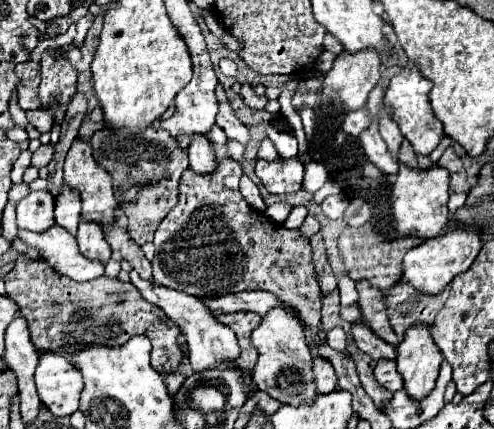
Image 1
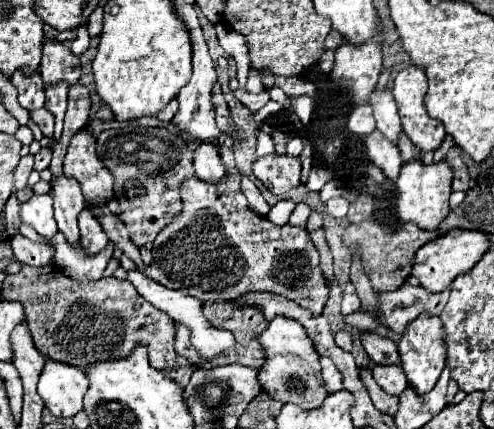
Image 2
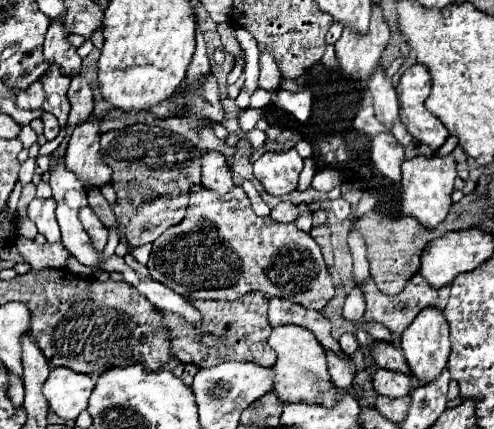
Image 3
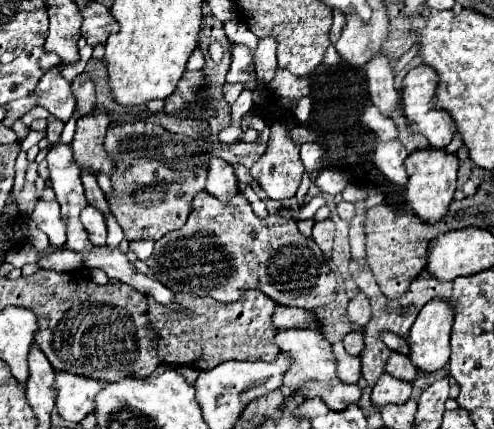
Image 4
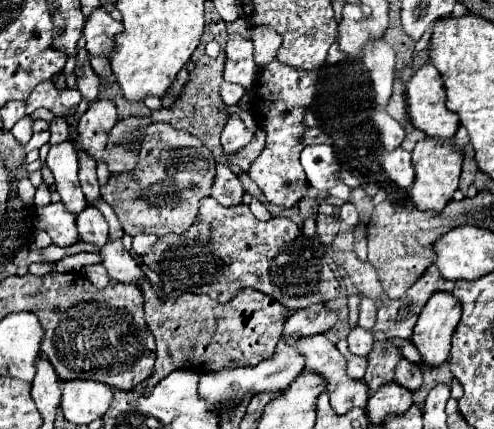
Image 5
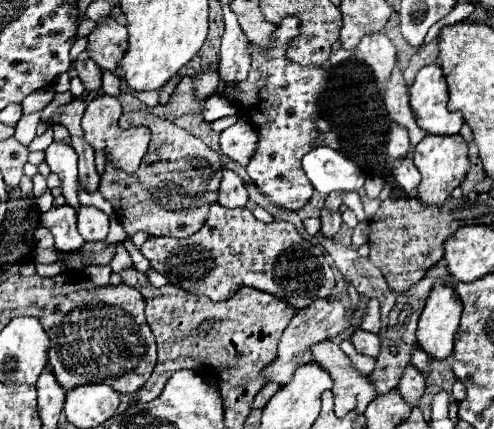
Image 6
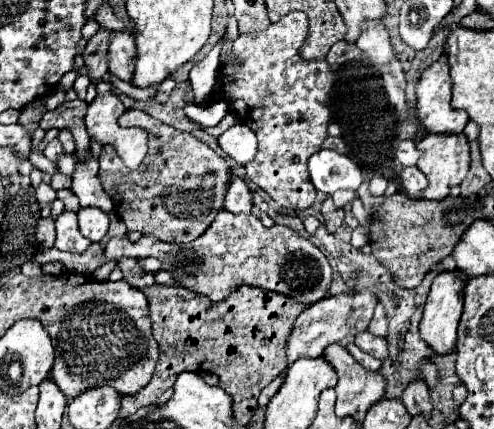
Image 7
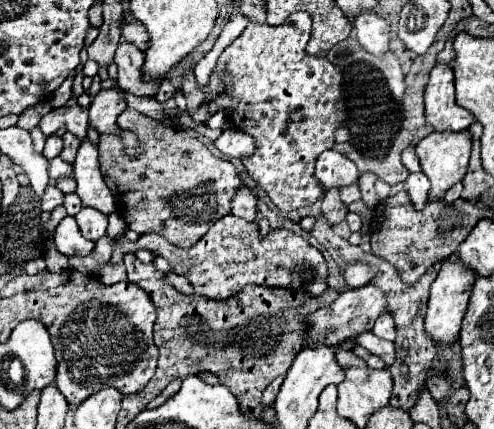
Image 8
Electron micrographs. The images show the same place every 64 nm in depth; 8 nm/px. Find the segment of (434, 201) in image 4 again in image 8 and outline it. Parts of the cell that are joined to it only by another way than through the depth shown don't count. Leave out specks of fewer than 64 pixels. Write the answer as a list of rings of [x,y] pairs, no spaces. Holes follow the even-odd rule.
[[[468,130],[460,132],[432,132],[424,140],[416,144],[416,154],[420,158],[422,172],[430,178],[432,188],[428,192],[428,200],[442,200],[454,184],[458,184],[466,170],[468,170],[468,158],[470,158],[470,146],[472,146],[472,136]]]

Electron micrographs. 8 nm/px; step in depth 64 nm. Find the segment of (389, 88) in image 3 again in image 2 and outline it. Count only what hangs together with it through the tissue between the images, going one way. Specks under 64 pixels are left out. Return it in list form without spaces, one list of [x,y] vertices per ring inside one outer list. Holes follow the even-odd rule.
[[[384,90],[380,94],[374,92],[370,96],[370,104],[374,108],[376,128],[392,144],[398,144],[398,138],[402,134],[402,126],[400,126],[400,118],[398,118],[398,112],[396,112],[396,102],[392,100],[392,92],[390,90]]]

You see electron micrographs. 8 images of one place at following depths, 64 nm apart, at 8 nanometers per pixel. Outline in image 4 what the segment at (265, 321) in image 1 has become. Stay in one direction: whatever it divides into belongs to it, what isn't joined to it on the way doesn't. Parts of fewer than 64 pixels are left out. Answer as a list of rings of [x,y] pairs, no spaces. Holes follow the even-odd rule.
[[[292,328],[292,330],[278,330],[274,336],[274,344],[280,348],[284,356],[292,360],[288,372],[284,372],[282,378],[282,392],[284,396],[306,396],[306,398],[322,398],[328,408],[332,410],[344,410],[348,404],[360,400],[360,388],[356,384],[348,386],[336,380],[336,362],[332,356],[330,342],[314,332],[314,330],[302,330],[302,328]]]

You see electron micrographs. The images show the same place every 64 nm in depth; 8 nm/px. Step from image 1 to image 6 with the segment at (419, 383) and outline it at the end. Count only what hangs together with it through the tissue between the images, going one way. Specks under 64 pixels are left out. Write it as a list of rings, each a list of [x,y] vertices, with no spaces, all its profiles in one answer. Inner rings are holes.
[[[436,284],[426,300],[416,330],[416,340],[430,358],[444,360],[452,354],[460,314],[462,304],[454,288]]]

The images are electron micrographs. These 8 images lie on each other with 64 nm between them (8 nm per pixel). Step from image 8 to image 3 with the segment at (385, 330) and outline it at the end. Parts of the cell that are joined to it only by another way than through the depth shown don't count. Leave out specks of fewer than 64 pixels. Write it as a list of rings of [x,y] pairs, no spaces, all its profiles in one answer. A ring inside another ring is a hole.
[[[352,288],[350,294],[346,296],[346,302],[344,302],[344,312],[342,316],[346,320],[360,320],[364,316],[364,294],[360,292],[360,288]]]

